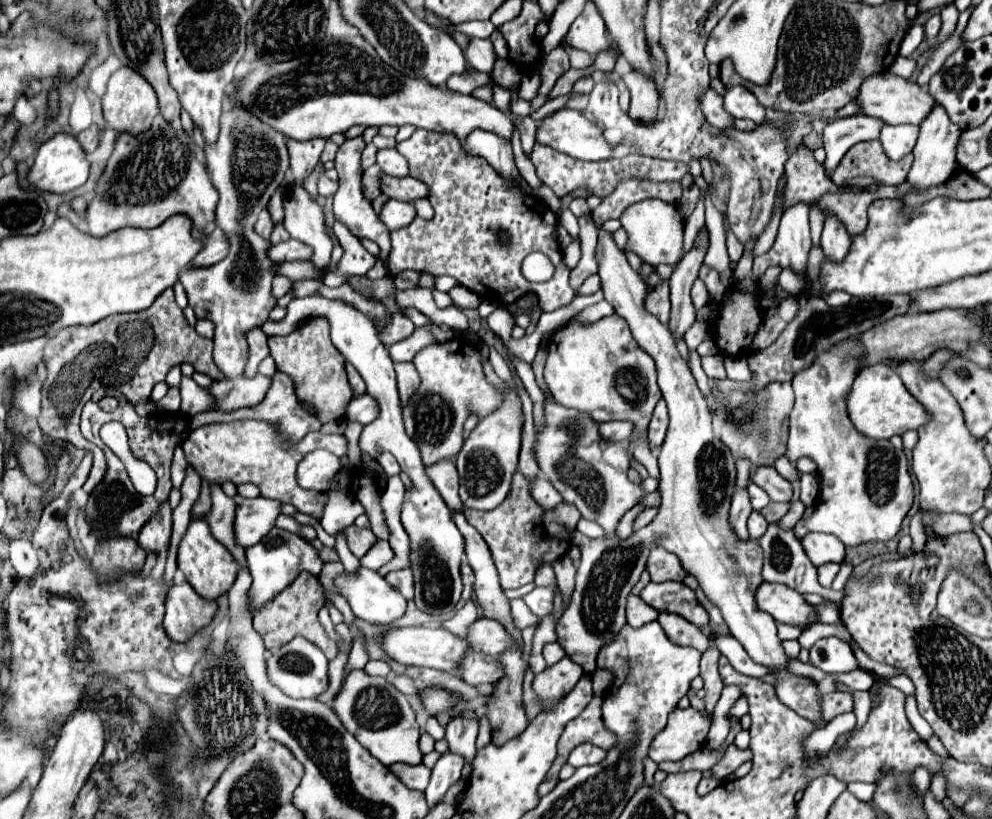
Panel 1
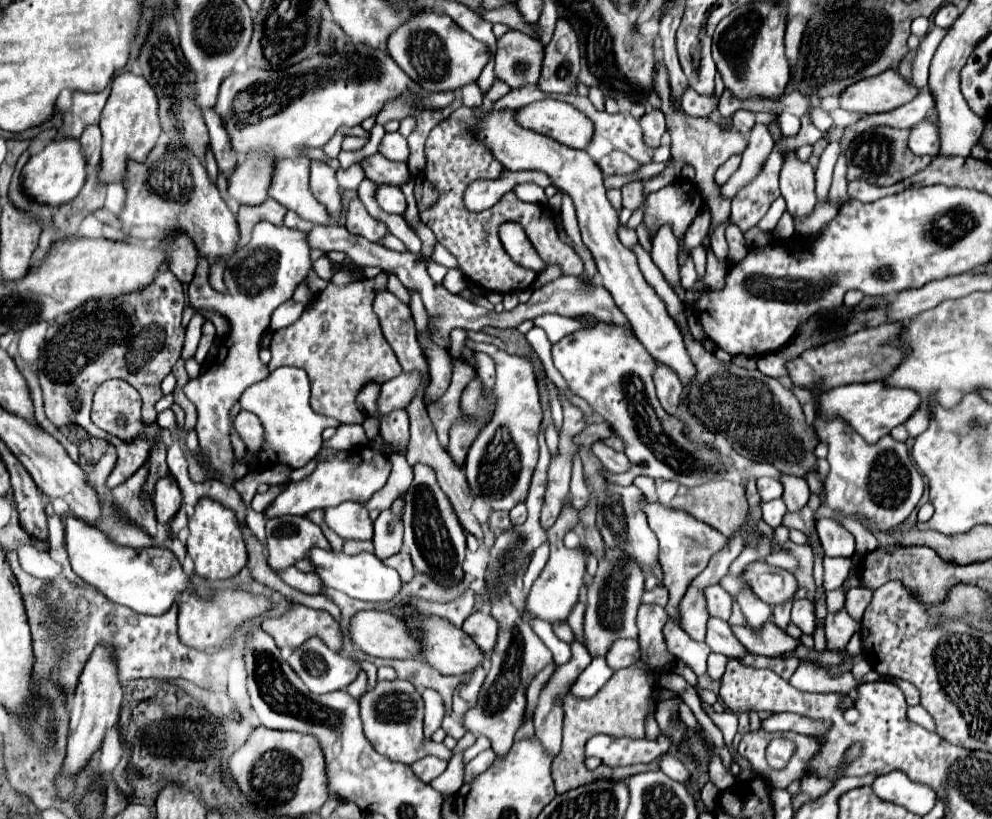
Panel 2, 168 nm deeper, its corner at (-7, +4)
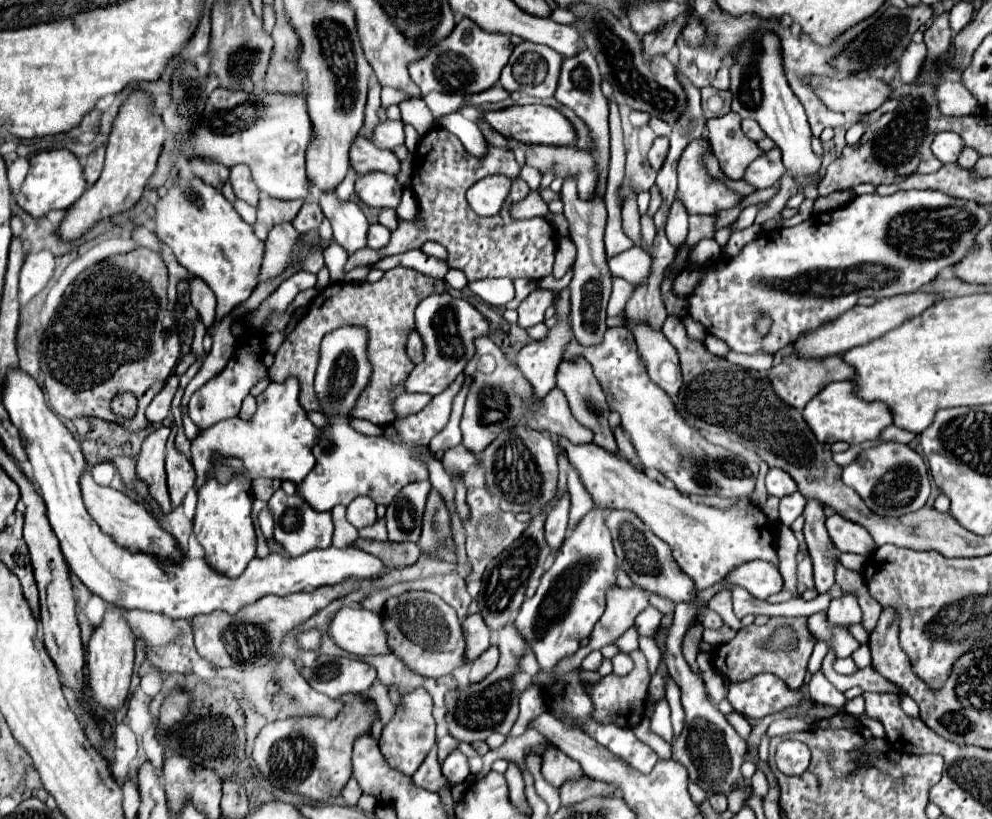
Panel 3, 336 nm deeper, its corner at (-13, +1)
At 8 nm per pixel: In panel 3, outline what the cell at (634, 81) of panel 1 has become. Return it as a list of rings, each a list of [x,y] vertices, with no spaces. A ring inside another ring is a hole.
[[[659,136],[655,138],[655,142],[651,144],[649,148],[649,162],[655,170],[661,168],[661,164],[665,162],[665,156],[667,156],[667,150],[669,150],[669,140],[665,136]]]

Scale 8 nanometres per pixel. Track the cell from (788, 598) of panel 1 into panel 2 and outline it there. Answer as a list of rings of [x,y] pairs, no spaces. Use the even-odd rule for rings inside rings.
[[[765,561],[747,565],[747,569],[743,571],[743,579],[751,587],[751,591],[767,605],[777,605],[793,599],[797,591],[797,579],[789,571],[773,567]]]

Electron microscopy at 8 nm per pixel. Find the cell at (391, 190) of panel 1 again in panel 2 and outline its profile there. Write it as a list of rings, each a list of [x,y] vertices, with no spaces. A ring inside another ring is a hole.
[[[381,153],[369,155],[359,161],[359,165],[365,171],[365,177],[373,181],[375,185],[387,183],[387,185],[401,185],[409,179],[409,169],[407,163],[403,161],[387,161]]]

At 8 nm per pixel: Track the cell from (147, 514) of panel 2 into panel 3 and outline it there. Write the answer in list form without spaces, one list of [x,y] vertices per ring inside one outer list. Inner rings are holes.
[[[159,428],[147,436],[141,454],[137,456],[137,478],[147,484],[151,498],[159,504],[161,514],[169,514],[171,502],[167,494],[165,478],[165,442],[169,438],[169,428]]]

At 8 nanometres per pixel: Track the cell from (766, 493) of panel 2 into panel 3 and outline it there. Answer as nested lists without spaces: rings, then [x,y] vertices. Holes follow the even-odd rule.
[[[771,468],[765,476],[765,486],[767,486],[767,492],[771,496],[777,496],[777,498],[783,498],[783,496],[789,496],[797,490],[797,484],[793,482],[793,478],[789,474],[785,474],[783,470],[775,470]]]

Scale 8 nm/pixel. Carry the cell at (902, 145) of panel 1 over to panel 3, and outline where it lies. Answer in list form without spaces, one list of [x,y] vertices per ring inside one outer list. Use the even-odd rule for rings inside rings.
[[[939,132],[939,134],[933,138],[933,142],[931,142],[931,152],[933,152],[943,164],[957,162],[957,156],[959,156],[961,150],[963,150],[961,138],[959,138],[955,132]]]

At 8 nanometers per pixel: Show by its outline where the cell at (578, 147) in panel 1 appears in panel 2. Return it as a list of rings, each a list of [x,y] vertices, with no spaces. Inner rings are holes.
[[[549,97],[517,109],[515,121],[573,149],[585,149],[593,135],[593,123],[581,111]]]

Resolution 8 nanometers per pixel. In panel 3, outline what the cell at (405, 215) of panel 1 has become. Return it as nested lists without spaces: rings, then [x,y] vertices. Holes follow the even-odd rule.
[[[371,172],[357,178],[355,192],[367,206],[395,210],[401,204],[403,188],[395,176],[383,172]]]

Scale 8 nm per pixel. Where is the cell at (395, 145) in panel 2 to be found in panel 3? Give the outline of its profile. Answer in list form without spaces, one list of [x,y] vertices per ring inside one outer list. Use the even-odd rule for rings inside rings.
[[[385,120],[375,128],[373,134],[373,144],[381,150],[393,150],[395,146],[405,144],[405,132],[403,132],[403,122],[393,122]]]

